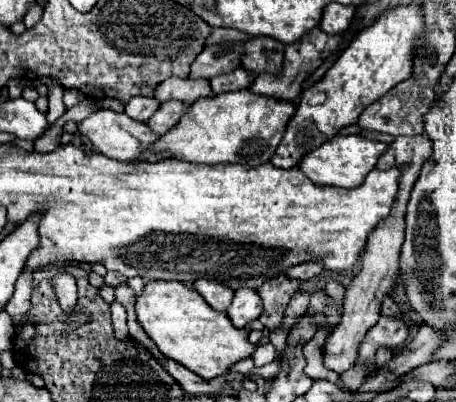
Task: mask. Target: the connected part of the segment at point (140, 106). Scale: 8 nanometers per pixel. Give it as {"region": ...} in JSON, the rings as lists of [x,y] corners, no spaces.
{"region":[[[134,96],[128,106],[126,106],[126,114],[134,120],[140,122],[148,122],[148,118],[156,112],[156,108],[160,108],[160,100],[156,98],[144,98],[144,96]]]}

